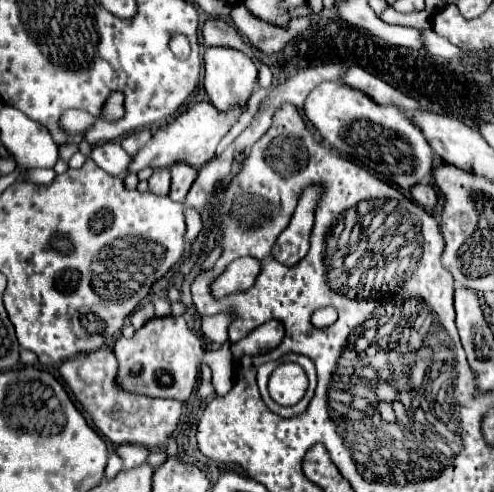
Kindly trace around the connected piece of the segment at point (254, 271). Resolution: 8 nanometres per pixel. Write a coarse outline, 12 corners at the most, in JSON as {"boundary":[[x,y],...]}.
{"boundary":[[232,261],[210,285],[216,299],[254,287],[262,263]]}

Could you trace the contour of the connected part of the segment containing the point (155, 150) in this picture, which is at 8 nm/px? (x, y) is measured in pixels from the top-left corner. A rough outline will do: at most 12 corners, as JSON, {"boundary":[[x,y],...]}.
{"boundary":[[194,103],[134,157],[144,167],[196,169],[244,113]]}

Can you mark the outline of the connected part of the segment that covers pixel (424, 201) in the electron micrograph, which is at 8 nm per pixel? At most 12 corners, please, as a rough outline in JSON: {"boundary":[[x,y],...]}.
{"boundary":[[416,183],[408,191],[426,209],[436,205],[436,189]]}

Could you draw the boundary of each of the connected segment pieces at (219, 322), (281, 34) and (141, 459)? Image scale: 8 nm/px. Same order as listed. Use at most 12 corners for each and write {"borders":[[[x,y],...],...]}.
{"borders":[[[228,313],[202,317],[202,331],[210,341],[228,341]],[[244,3],[230,17],[248,43],[264,55],[276,55],[310,23],[292,21],[276,29],[252,15]],[[118,445],[124,469],[140,467],[150,457],[142,445]]]}

